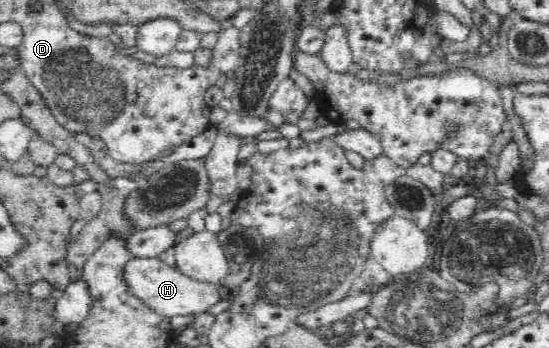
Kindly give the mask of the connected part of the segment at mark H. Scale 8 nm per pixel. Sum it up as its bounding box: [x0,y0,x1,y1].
[125,257,221,317]

